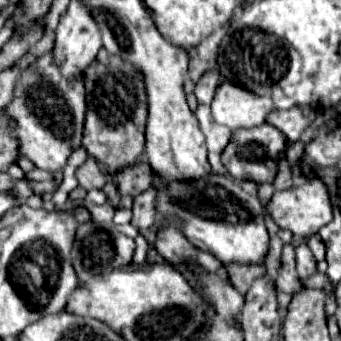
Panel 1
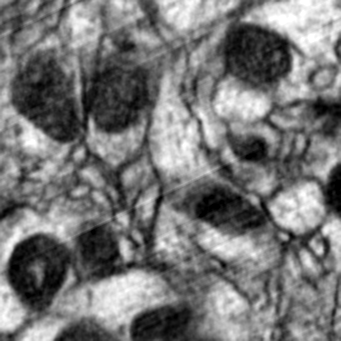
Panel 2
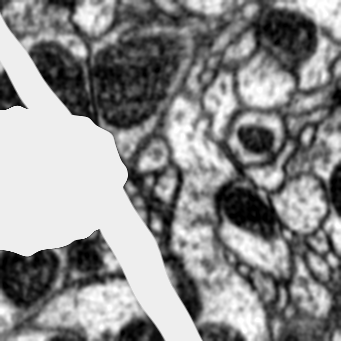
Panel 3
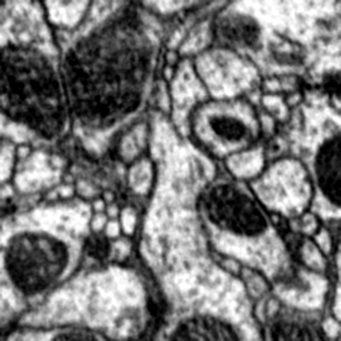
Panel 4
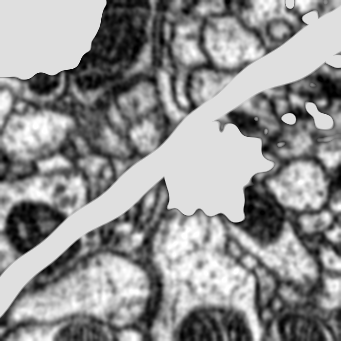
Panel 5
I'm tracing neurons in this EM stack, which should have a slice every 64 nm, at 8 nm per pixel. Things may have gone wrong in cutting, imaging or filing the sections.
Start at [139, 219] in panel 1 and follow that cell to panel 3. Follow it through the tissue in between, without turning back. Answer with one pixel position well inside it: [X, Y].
[167, 186]

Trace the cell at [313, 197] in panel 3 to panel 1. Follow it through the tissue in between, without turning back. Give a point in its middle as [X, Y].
[306, 209]

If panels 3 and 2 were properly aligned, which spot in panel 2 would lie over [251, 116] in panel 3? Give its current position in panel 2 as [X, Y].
[238, 123]

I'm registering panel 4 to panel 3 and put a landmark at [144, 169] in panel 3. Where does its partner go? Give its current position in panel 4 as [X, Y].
[118, 170]

